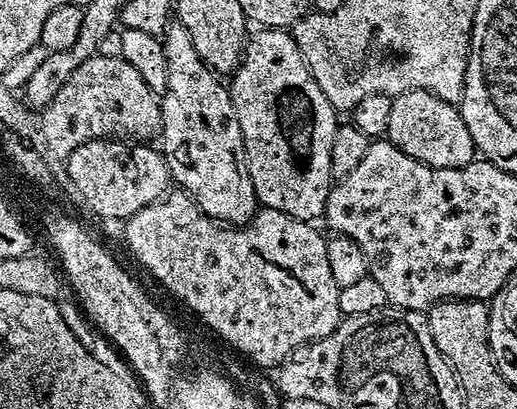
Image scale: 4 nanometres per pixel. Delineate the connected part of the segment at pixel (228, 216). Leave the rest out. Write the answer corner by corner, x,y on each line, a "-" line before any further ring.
168,24
161,42
166,88
159,101
157,141
170,180
189,194
205,215
231,227
242,226
255,216
257,202
246,160
241,159
243,136
230,88
222,85
215,70
201,59
183,25

